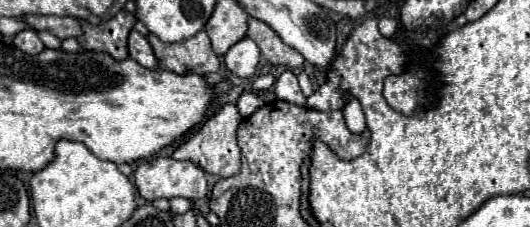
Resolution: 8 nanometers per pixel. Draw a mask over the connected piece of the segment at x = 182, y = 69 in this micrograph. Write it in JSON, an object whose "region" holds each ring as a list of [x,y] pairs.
{"region":[[[205,30],[197,32],[193,38],[181,44],[163,44],[157,36],[149,34],[147,40],[153,46],[153,52],[161,68],[177,74],[197,74],[205,76],[219,70],[219,58],[211,48],[211,40]]]}

